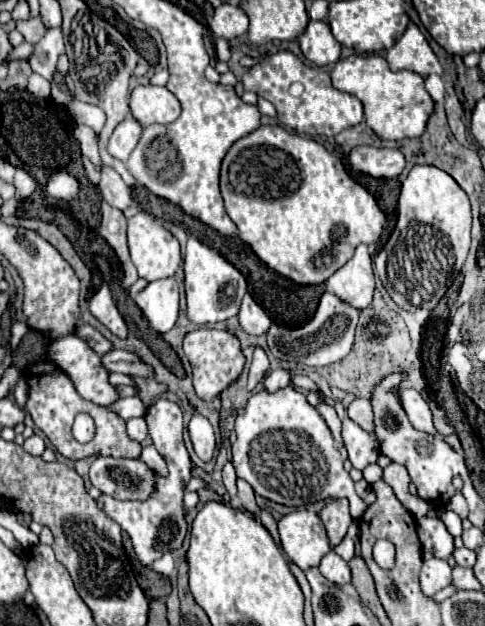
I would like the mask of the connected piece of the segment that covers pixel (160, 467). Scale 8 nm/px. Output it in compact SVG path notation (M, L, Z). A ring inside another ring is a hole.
M145 446L141 452L141 460L145 460L155 472L159 472L161 476L167 476L167 464L163 460L163 456L153 448L153 446Z

